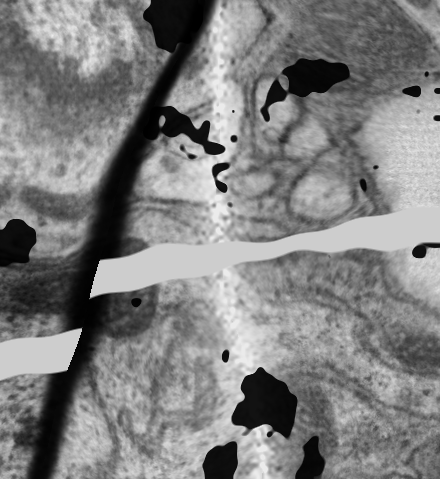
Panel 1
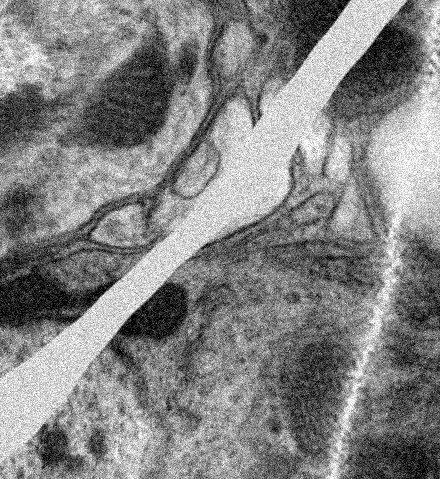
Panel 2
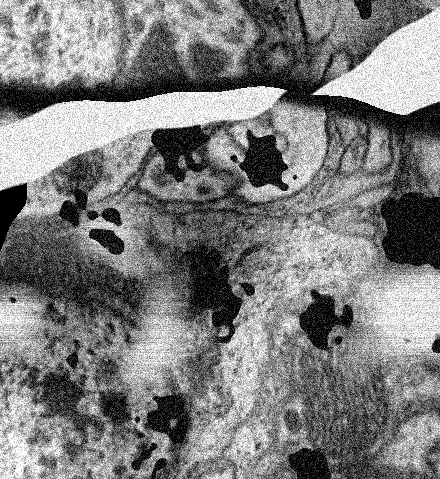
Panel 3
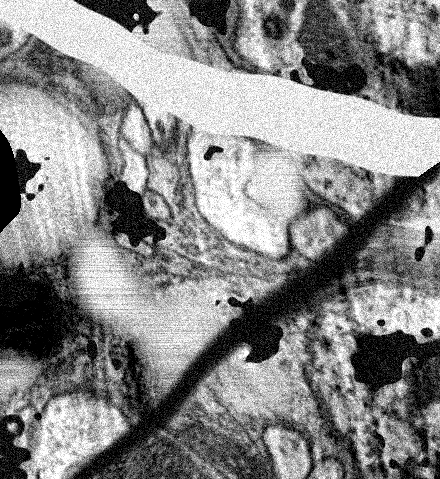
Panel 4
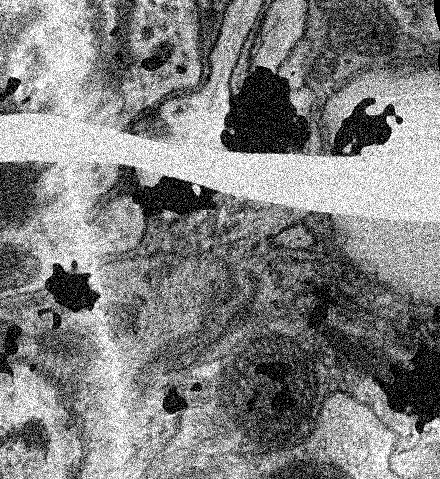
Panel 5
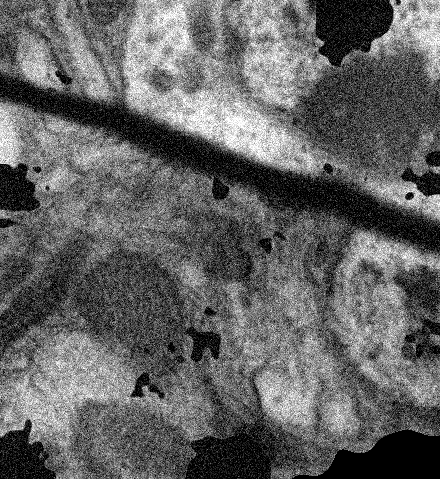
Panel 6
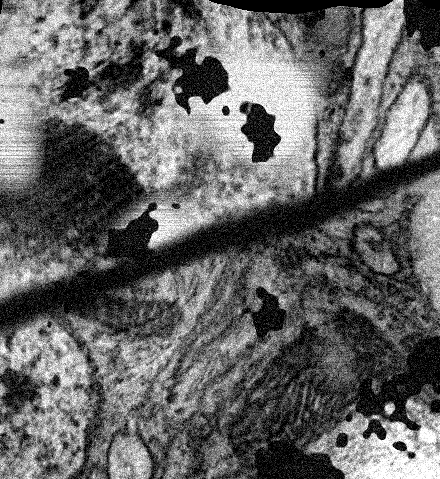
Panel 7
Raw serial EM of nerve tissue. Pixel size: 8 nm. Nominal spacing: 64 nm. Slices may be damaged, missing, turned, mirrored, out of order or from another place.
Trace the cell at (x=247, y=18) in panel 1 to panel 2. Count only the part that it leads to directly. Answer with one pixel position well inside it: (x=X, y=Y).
(x=234, y=48)

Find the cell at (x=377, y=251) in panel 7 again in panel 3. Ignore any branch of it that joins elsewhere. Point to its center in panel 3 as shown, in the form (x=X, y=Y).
(x=377, y=195)

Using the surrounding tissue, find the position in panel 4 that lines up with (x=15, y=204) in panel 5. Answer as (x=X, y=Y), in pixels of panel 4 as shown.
(x=431, y=111)

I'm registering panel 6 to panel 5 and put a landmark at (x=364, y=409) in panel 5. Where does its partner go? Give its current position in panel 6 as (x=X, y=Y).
(x=43, y=354)

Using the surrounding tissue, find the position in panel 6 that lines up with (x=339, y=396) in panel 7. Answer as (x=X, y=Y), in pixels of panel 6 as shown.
(x=92, y=307)

